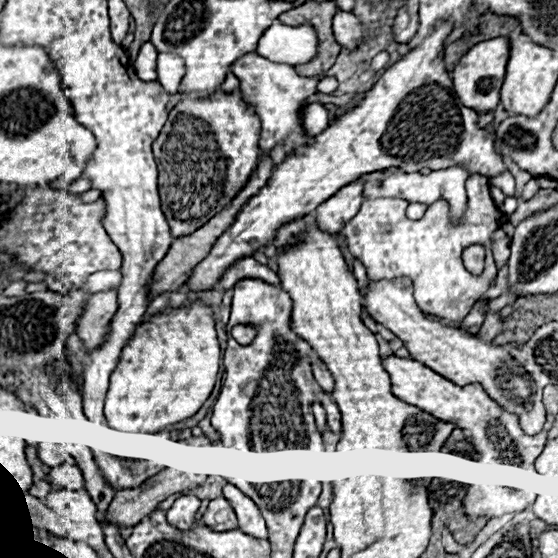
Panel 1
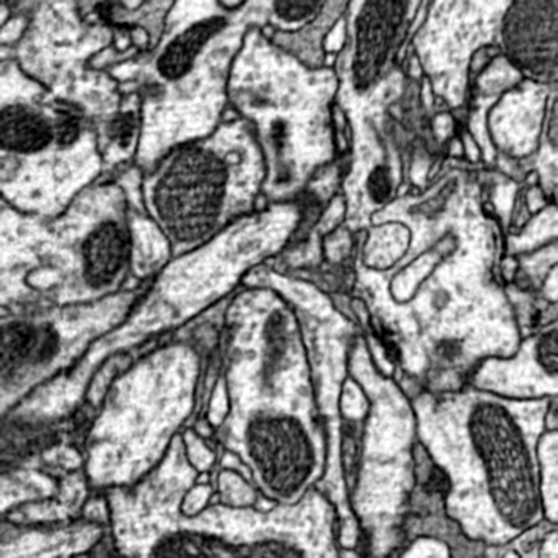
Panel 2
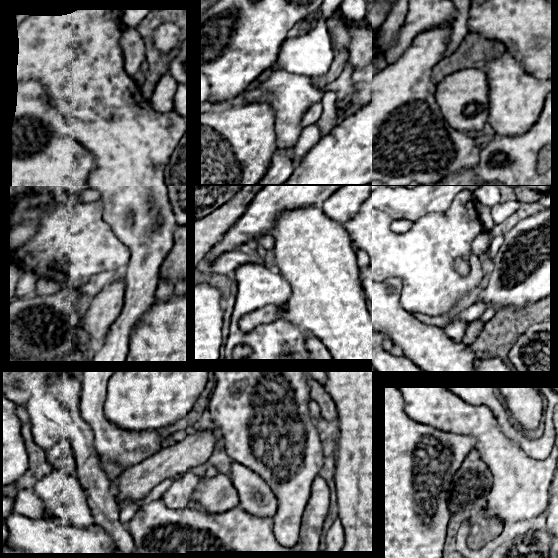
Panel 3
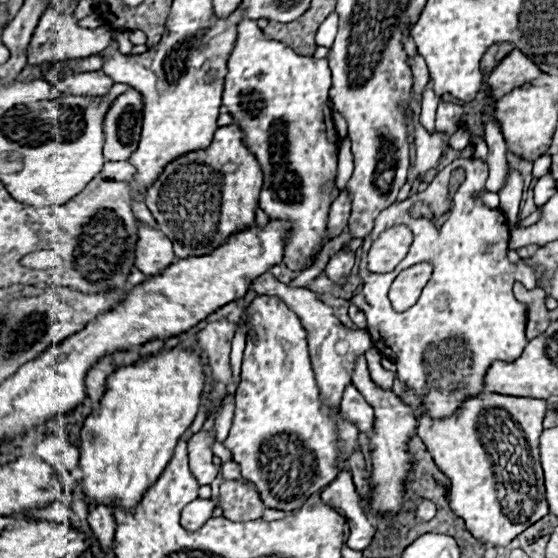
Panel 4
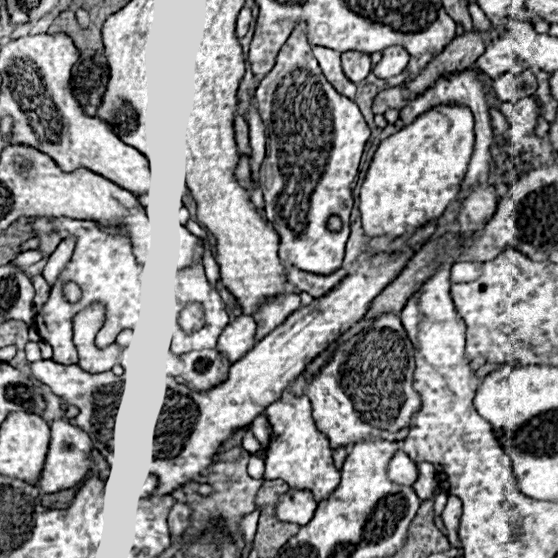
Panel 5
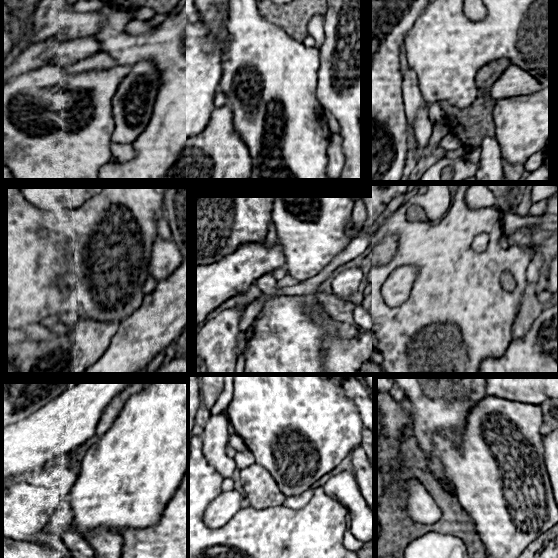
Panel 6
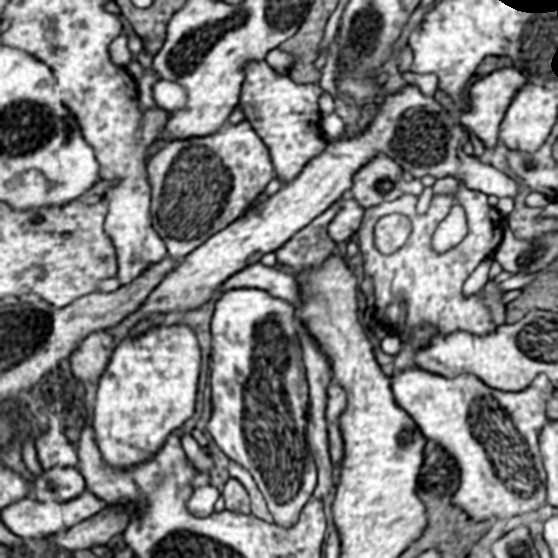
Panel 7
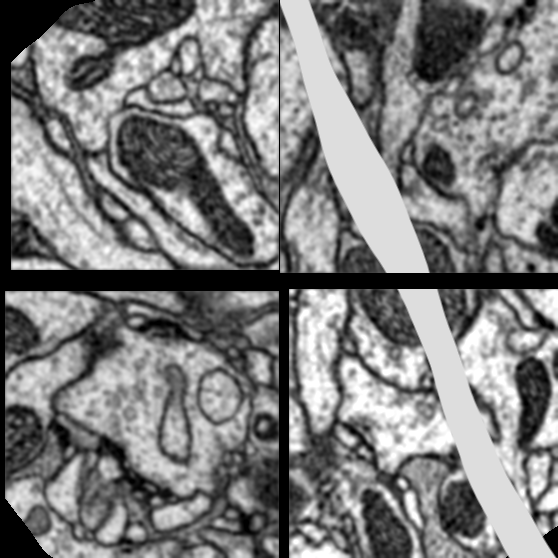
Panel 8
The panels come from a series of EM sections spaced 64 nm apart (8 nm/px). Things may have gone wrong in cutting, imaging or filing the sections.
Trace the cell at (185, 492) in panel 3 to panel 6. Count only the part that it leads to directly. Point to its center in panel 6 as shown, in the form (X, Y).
(222, 510)

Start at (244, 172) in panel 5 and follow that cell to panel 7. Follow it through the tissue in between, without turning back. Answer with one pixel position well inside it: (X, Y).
(337, 399)

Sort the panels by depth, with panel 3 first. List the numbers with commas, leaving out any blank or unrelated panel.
3, 1, 5, 7, 8, 2, 4, 6

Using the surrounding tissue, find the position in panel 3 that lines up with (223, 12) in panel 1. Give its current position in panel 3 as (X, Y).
(244, 30)

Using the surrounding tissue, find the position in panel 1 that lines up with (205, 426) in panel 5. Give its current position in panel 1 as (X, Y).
(379, 123)

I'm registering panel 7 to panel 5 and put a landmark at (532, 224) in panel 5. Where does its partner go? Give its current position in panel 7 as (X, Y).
(35, 326)

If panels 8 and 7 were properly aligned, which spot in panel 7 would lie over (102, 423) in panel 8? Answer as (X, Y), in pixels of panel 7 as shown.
(481, 291)

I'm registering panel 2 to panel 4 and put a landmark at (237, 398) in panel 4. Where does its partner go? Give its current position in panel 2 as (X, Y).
(230, 389)

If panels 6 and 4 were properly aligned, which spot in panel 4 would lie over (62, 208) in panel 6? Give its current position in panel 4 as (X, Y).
(46, 203)

